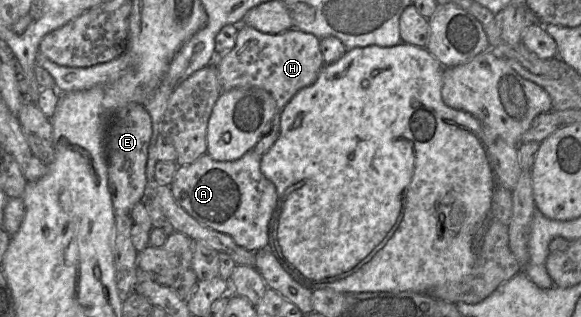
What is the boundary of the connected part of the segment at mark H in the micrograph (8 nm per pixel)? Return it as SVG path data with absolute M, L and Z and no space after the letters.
M240 24L234 47L215 60L223 91L258 87L268 91L281 111L301 89L313 84L325 63L320 40L311 33L289 29L278 34L264 33Z

